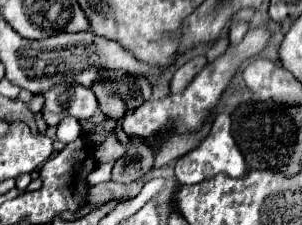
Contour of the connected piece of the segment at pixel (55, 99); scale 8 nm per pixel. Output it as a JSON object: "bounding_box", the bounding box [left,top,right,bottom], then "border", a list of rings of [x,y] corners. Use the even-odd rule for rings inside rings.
{"bounding_box":[43,84,97,126],"border":[[[59,84],[59,88],[45,92],[43,116],[47,126],[57,126],[65,116],[89,120],[97,108],[93,90],[79,88],[79,84]]]}

